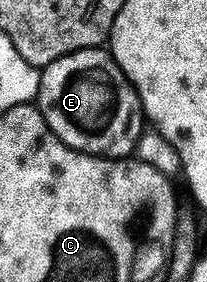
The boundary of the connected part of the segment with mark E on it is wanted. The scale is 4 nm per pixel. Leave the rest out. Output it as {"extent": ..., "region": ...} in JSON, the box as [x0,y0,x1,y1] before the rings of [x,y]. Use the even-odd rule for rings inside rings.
{"extent":[38,47,146,160],"region":[[[103,47],[78,50],[47,64],[40,72],[38,107],[50,130],[62,143],[88,156],[107,156],[109,160],[131,157],[136,151],[141,132],[146,128],[146,117],[140,107],[140,95],[117,66],[111,51]]]}

